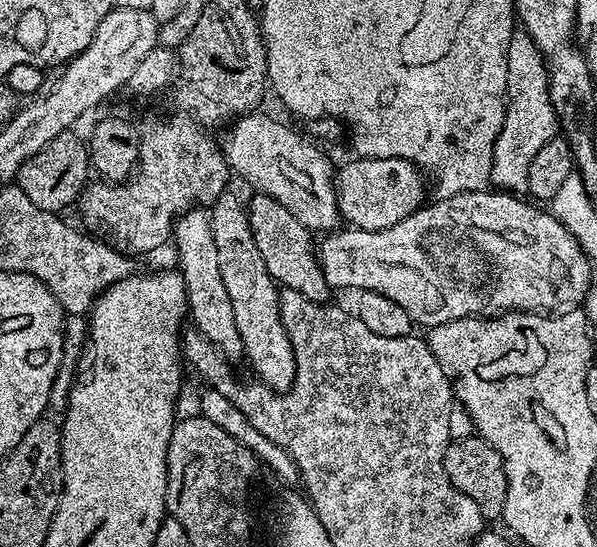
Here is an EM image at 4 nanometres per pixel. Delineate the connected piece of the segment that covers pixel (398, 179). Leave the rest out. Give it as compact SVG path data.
M389 157L388 159L360 159L352 158L352 163L347 163L343 168L338 168L334 176L335 196L339 206L340 216L347 219L352 228L357 231L380 231L389 229L389 225L397 225L397 221L405 221L405 217L412 215L418 207L424 206L429 195L429 187L423 184L424 172L416 163L409 162L408 159L398 159Z

